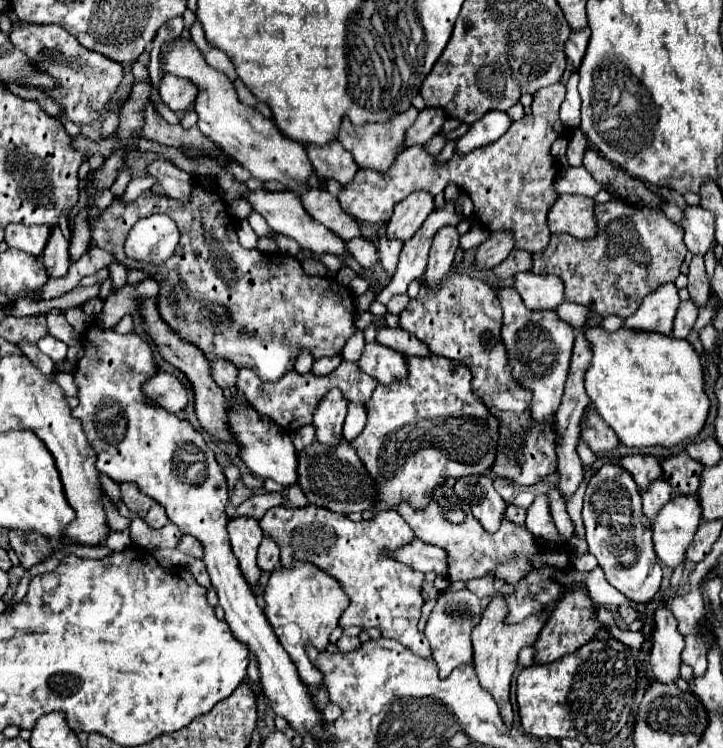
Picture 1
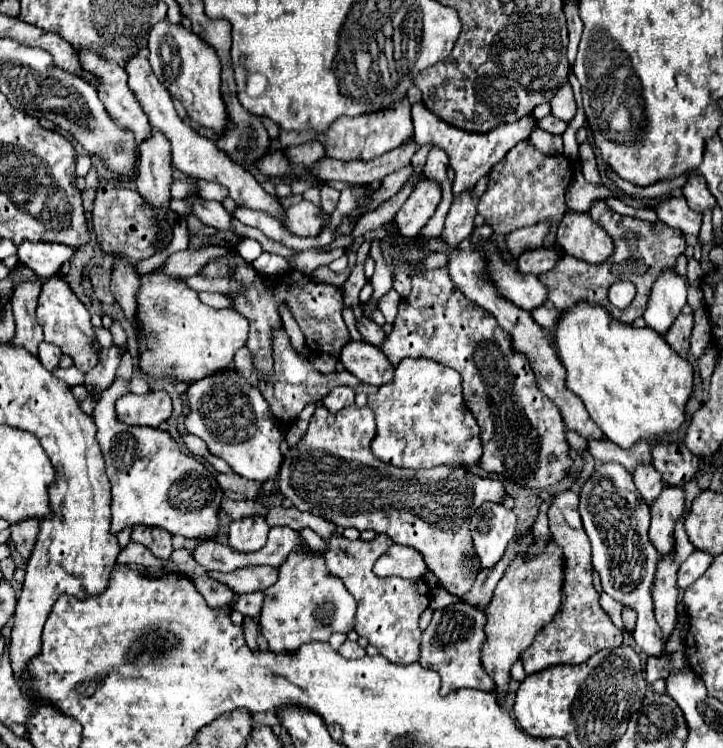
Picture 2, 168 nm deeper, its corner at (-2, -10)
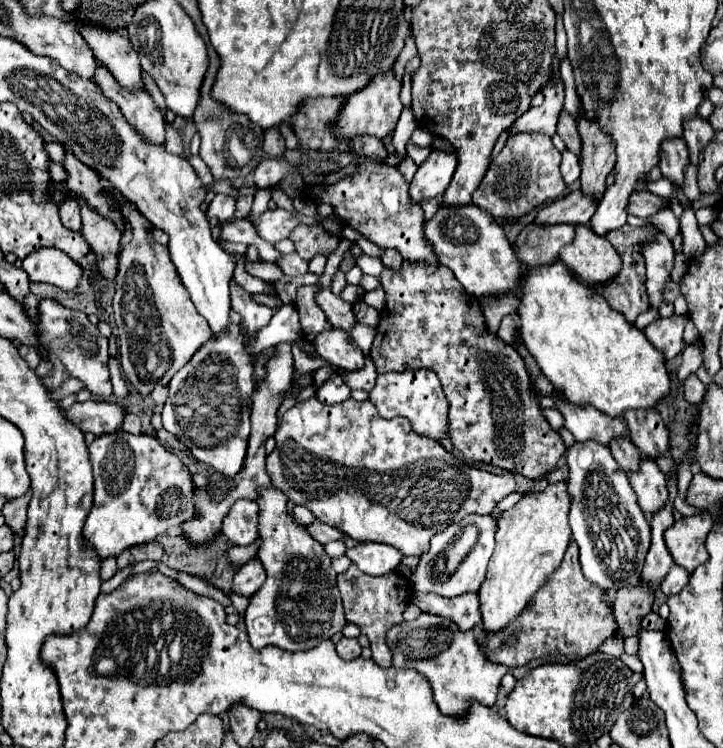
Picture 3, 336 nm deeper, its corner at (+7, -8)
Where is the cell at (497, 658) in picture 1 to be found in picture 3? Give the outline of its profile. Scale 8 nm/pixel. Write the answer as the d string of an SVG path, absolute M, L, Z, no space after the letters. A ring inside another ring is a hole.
M559 482L539 494L523 496L511 510L499 516L497 546L489 560L487 578L479 588L485 634L497 634L511 620L519 618L535 592L545 586L549 576L557 570L571 540L567 514L569 494L565 482Z

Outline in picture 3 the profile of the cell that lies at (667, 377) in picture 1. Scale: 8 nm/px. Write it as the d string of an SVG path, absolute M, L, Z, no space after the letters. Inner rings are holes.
M553 262L551 266L541 266L541 268L531 268L531 270L525 270L525 278L521 280L521 290L523 290L523 296L521 296L521 306L519 306L519 320L521 320L521 336L525 340L525 346L529 348L529 352L533 354L533 358L537 360L539 368L543 370L543 374L551 380L551 384L571 402L571 404L577 404L577 406L593 406L597 408L599 412L607 414L609 418L619 418L625 414L625 410L653 410L663 398L667 398L667 394L671 392L671 376L669 376L669 370L665 366L665 358L663 354L647 340L647 336L643 334L643 330L637 330L633 324L629 324L621 312L615 312L609 308L609 304L605 304L605 300L601 300L599 294L595 294L591 288L587 288L585 284L581 284L579 280L573 278L575 274L561 262Z

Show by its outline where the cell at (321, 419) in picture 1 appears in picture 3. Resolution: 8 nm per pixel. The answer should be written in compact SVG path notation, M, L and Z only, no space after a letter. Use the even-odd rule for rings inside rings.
M333 374L319 390L317 390L317 400L323 404L339 404L341 400L347 400L351 394L349 386L343 382L341 376Z

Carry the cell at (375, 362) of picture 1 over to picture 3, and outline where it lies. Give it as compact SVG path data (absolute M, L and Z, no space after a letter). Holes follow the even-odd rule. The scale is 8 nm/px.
M333 328L329 332L321 332L313 340L313 346L323 360L327 360L329 364L335 364L347 372L361 370L365 366L365 354L353 342L349 332L341 332L337 328Z

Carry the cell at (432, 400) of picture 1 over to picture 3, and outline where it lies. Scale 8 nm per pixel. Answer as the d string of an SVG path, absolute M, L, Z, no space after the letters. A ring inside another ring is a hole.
M417 368L417 370L403 370L403 372L389 372L379 374L375 388L369 392L369 402L375 404L383 418L403 416L411 422L413 430L421 436L441 440L449 434L447 422L447 398L441 390L441 382L437 380L433 370Z

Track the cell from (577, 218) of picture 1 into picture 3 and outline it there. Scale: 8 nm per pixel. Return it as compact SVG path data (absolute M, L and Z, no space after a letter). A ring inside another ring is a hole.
M585 224L575 226L575 238L561 248L559 258L587 284L603 284L603 280L613 278L621 266L615 248Z

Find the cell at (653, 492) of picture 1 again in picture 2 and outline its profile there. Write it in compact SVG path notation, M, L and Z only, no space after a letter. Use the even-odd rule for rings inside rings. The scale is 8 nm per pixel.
M638 466L638 470L634 470L632 476L634 476L634 484L640 490L646 504L650 504L664 488L664 482L662 482L660 474L654 470L654 466Z

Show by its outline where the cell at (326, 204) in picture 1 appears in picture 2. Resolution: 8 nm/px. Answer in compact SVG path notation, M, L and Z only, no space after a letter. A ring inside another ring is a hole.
M302 200L300 204L292 204L286 208L284 214L284 228L288 228L296 236L316 236L322 230L322 216L320 210L312 204Z

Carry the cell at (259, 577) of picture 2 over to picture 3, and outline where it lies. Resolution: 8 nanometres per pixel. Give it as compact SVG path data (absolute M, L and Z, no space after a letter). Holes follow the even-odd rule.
M249 560L249 564L243 564L235 576L233 576L233 582L231 582L231 592L233 594L239 594L239 596L245 596L249 598L251 594L255 594L261 584L265 582L265 568L259 560Z

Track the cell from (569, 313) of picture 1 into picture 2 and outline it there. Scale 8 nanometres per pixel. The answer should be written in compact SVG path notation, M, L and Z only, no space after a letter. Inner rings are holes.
M538 306L538 310L532 310L532 318L534 322L538 322L546 332L554 332L554 326L558 322L558 310L556 308L546 308L546 306Z

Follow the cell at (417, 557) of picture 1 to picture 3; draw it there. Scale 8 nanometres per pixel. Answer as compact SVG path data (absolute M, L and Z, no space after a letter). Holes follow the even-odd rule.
M361 542L359 546L349 548L347 556L357 564L357 568L361 568L361 572L369 576L389 574L397 570L403 560L403 554L397 548L379 542Z

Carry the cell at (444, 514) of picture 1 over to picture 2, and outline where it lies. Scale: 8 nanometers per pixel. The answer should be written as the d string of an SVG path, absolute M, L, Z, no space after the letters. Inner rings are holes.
M318 406L310 418L308 430L294 448L284 450L282 470L278 474L280 492L284 498L292 500L298 510L312 512L324 520L336 524L338 528L358 528L374 530L376 534L386 534L394 544L410 546L418 550L426 566L438 576L444 590L452 596L462 596L470 590L476 580L476 564L466 560L466 554L472 550L472 540L468 534L470 520L462 520L462 508L478 508L480 498L506 498L508 492L500 480L480 478L464 466L434 466L430 470L402 470L400 466L384 464L374 458L370 442L374 440L374 412L364 406L348 406L338 414Z

